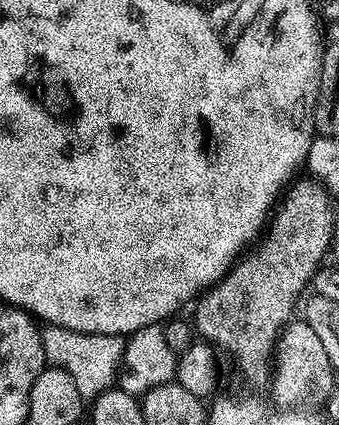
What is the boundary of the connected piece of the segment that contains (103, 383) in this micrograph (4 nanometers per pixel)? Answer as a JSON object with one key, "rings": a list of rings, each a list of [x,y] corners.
{"rings":[[[47,325],[42,330],[45,360],[49,367],[64,370],[75,381],[83,401],[92,402],[117,381],[121,369],[125,339],[117,334],[77,333],[60,326]]]}

